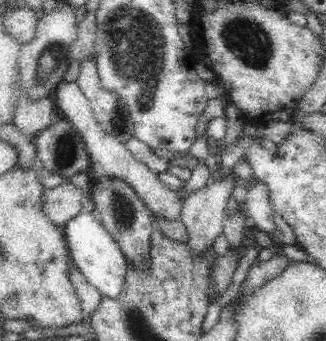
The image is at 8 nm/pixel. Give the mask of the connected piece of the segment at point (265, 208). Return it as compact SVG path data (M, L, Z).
M263 181L256 182L246 189L243 205L248 215L249 223L257 230L272 233L274 231L273 206L269 199L269 190Z

